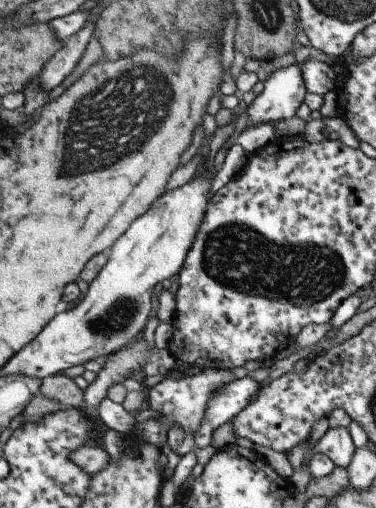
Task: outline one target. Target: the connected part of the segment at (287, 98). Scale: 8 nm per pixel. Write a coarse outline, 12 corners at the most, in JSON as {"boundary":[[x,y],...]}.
{"boundary":[[311,47],[292,51],[294,63],[271,73],[246,107],[244,129],[294,116],[306,89],[300,63],[326,63],[345,74],[337,57]]}

